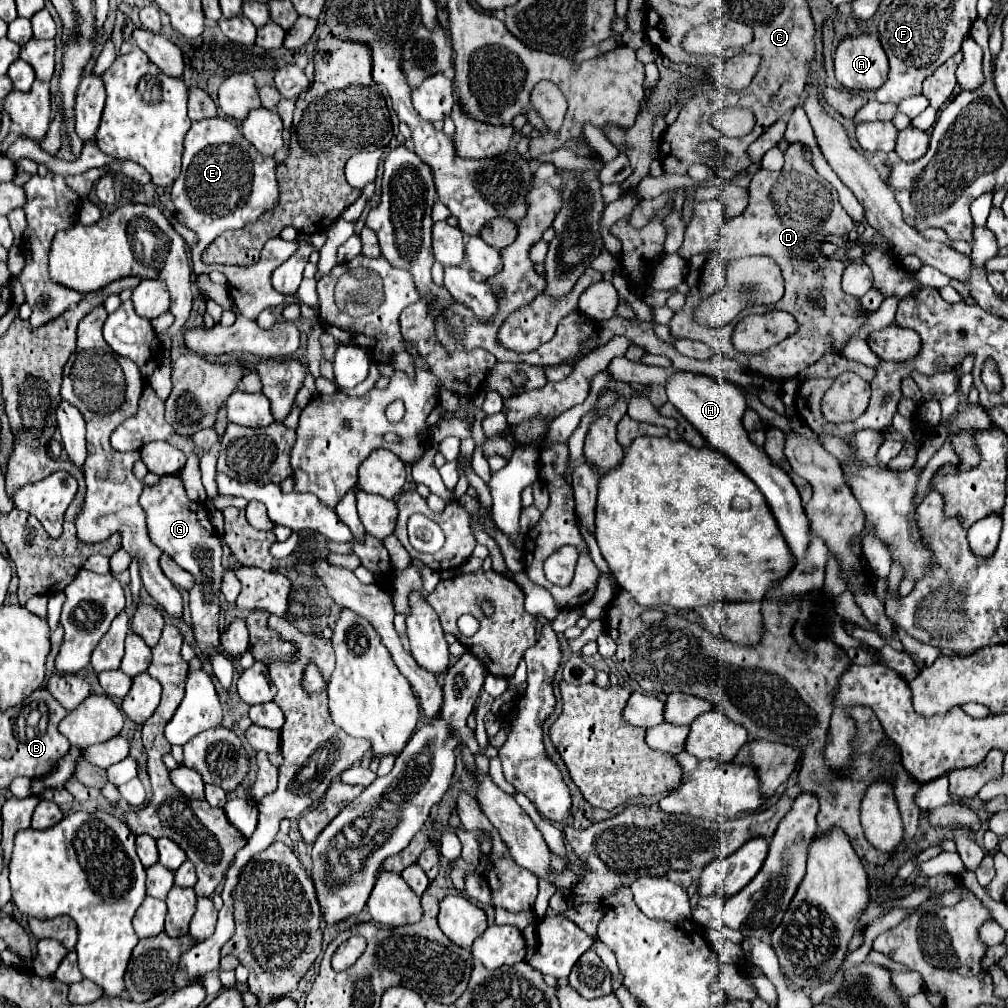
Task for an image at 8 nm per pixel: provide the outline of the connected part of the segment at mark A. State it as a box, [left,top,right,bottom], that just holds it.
[835,35,887,91]

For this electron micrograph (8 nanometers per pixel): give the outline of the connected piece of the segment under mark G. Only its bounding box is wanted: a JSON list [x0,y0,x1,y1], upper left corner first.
[139,475,223,659]

